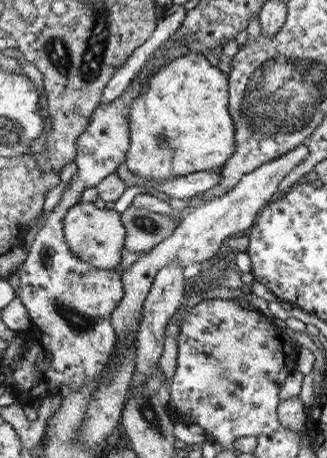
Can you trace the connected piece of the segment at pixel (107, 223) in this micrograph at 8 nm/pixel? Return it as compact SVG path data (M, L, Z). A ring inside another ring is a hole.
M78 203L68 209L64 217L63 234L72 254L78 254L84 262L98 270L115 270L122 262L122 248L125 248L126 228L120 212L106 209L95 203Z

